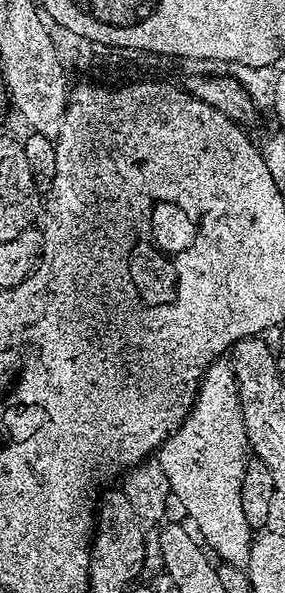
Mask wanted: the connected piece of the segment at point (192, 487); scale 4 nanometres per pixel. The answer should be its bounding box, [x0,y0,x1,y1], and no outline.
[157,361,253,569]

